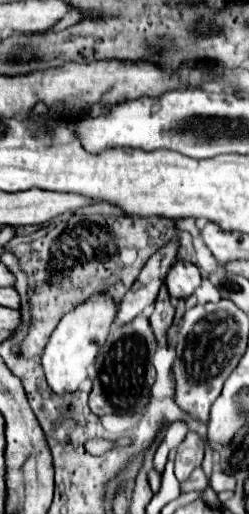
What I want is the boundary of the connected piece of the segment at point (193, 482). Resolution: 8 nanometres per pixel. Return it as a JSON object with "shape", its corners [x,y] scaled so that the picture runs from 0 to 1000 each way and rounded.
{"shape":[[[791,911],[743,938],[727,938],[727,957],[759,953],[823,953],[839,946],[839,934],[815,922],[815,911]]]}

